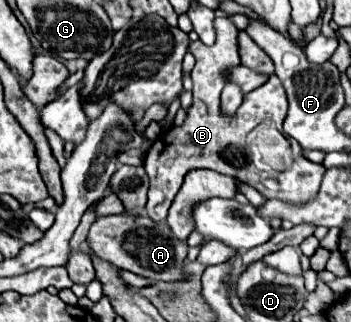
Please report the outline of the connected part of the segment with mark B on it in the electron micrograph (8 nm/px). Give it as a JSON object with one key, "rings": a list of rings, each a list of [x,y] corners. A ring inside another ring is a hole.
{"rings":[[[216,17],[214,27],[216,27],[218,39],[212,47],[204,45],[202,41],[190,43],[190,51],[194,53],[194,57],[198,53],[198,59],[196,59],[196,65],[192,69],[194,99],[192,99],[192,107],[186,113],[186,121],[180,127],[170,127],[170,129],[162,131],[160,137],[146,151],[144,169],[150,177],[150,191],[148,191],[146,211],[148,211],[148,217],[156,223],[166,223],[168,207],[174,201],[186,173],[192,171],[192,169],[210,169],[210,171],[216,171],[216,173],[230,175],[238,181],[248,183],[250,187],[254,187],[264,197],[274,197],[274,199],[288,201],[288,203],[306,203],[306,201],[314,199],[314,195],[318,193],[322,175],[326,171],[322,165],[316,165],[316,163],[310,163],[308,159],[304,159],[302,157],[302,147],[298,147],[298,143],[294,143],[294,139],[284,137],[282,121],[284,121],[286,111],[288,111],[288,101],[286,101],[286,93],[284,93],[284,87],[282,87],[278,77],[270,77],[266,85],[262,85],[256,91],[244,95],[244,101],[236,109],[234,115],[226,117],[220,111],[220,95],[226,83],[227,77],[225,76],[227,76],[230,68],[239,65],[241,62],[238,54],[238,27],[234,23],[230,23],[230,19],[226,19],[226,17]]]}

